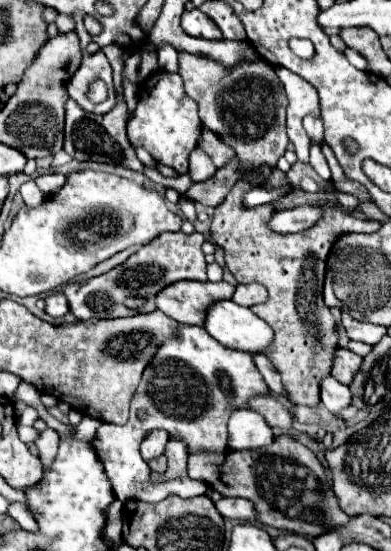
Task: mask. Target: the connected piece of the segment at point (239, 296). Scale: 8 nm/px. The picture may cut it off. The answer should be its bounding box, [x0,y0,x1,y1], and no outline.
[232,284,268,306]

